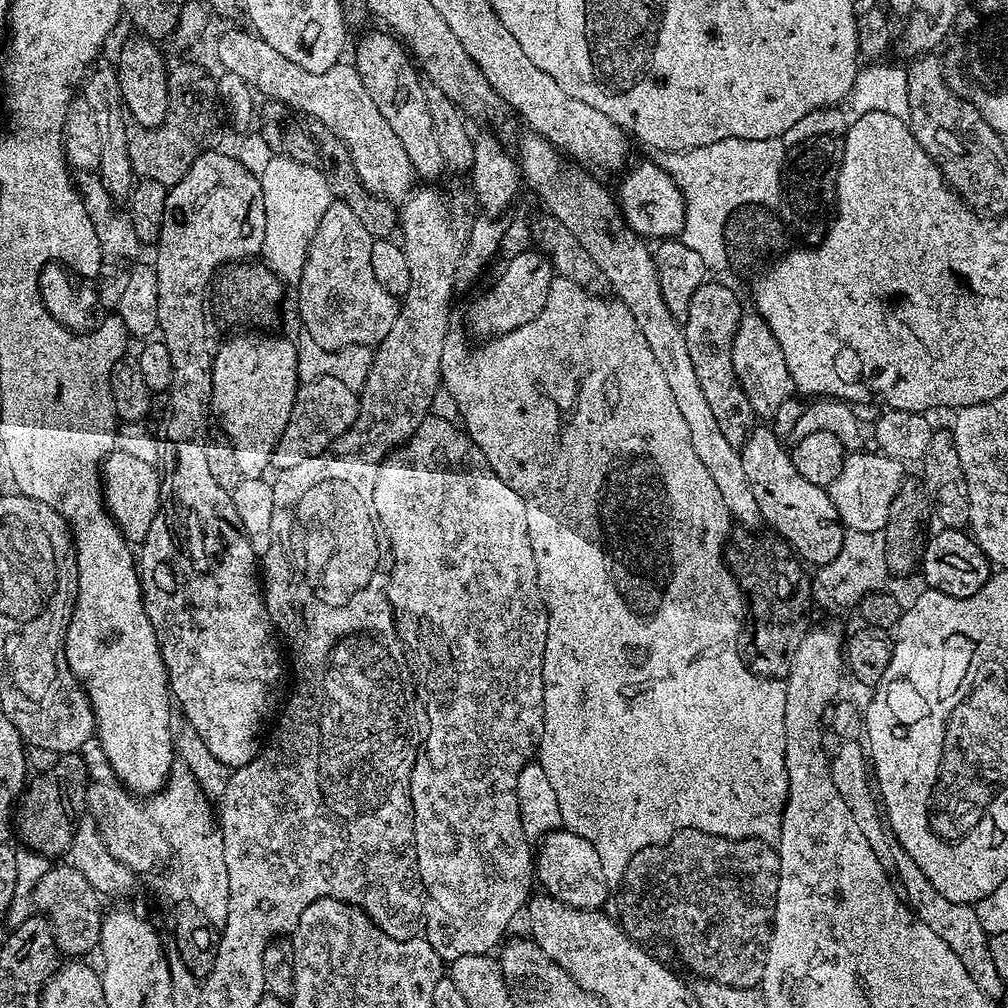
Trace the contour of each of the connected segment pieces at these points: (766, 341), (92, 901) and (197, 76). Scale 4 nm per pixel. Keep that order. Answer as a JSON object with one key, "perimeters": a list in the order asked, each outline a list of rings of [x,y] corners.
{"perimeters":[[[[741,315],[738,330],[732,339],[732,362],[734,374],[746,398],[750,398],[750,406],[757,417],[770,418],[778,410],[778,406],[789,403],[791,396],[788,395],[793,395],[794,392],[790,370],[786,370],[786,360],[782,358],[782,350],[774,334],[760,316]]],[[[60,862],[57,868],[44,872],[32,888],[32,904],[37,913],[52,926],[56,947],[68,958],[84,958],[87,952],[95,953],[100,947],[102,922],[105,913],[100,912],[102,896],[71,863]]],[[[192,64],[182,65],[180,72],[180,108],[176,108],[176,106],[169,107],[166,118],[156,128],[141,128],[139,126],[130,126],[126,130],[126,150],[130,150],[130,162],[132,163],[132,171],[141,180],[153,180],[154,182],[162,182],[163,184],[169,186],[176,184],[179,180],[181,180],[181,178],[184,177],[186,170],[190,170],[190,166],[194,162],[194,158],[198,158],[201,152],[205,151],[207,144],[204,143],[206,143],[207,140],[211,138],[212,131],[214,131],[215,128],[220,124],[219,118],[216,117],[216,108],[218,112],[218,105],[220,104],[220,92],[218,89],[216,89],[217,77],[215,75],[211,76],[211,74],[208,73],[204,68],[195,68],[195,66]]]]}

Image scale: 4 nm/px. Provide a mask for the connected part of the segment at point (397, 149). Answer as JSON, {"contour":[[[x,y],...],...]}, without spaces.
{"contour":[[[232,28],[216,44],[216,56],[220,59],[220,68],[225,72],[233,72],[246,78],[248,87],[260,92],[269,101],[276,101],[326,125],[350,150],[350,158],[354,162],[354,170],[358,170],[358,178],[366,190],[370,190],[378,198],[389,202],[403,202],[414,191],[414,173],[410,158],[402,148],[402,142],[390,130],[389,123],[382,118],[373,99],[366,94],[359,74],[351,63],[341,62],[322,74],[314,74],[310,70],[302,70],[278,54],[270,42],[256,35],[255,31],[243,32],[240,28]]]}

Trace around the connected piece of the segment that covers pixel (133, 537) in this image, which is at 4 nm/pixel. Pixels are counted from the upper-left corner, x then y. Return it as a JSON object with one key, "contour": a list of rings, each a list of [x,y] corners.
{"contour":[[[118,450],[104,459],[102,469],[102,487],[104,490],[104,505],[108,508],[111,520],[124,535],[124,539],[133,546],[144,543],[146,534],[150,534],[150,522],[160,509],[162,499],[162,476],[158,473],[157,465],[142,462],[131,454],[122,454]]]}

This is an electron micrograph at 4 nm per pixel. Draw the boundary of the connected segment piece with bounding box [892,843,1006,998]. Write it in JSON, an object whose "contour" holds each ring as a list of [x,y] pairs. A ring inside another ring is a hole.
{"contour":[[[893,843],[892,857],[894,858],[894,876],[897,876],[895,879],[898,881],[899,891],[916,919],[926,922],[926,926],[930,926],[930,930],[934,930],[934,934],[938,934],[938,938],[942,938],[942,942],[946,942],[946,946],[950,946],[950,950],[958,954],[962,966],[966,966],[966,974],[970,974],[970,978],[978,982],[978,990],[982,990],[993,998],[1000,998],[1006,989],[1006,984],[995,970],[994,961],[988,949],[990,936],[984,932],[975,907],[971,904],[950,902],[950,898],[938,894],[938,890],[930,886],[926,874],[922,874],[922,870],[906,854],[901,844]],[[898,879],[900,879],[900,884]]]}

